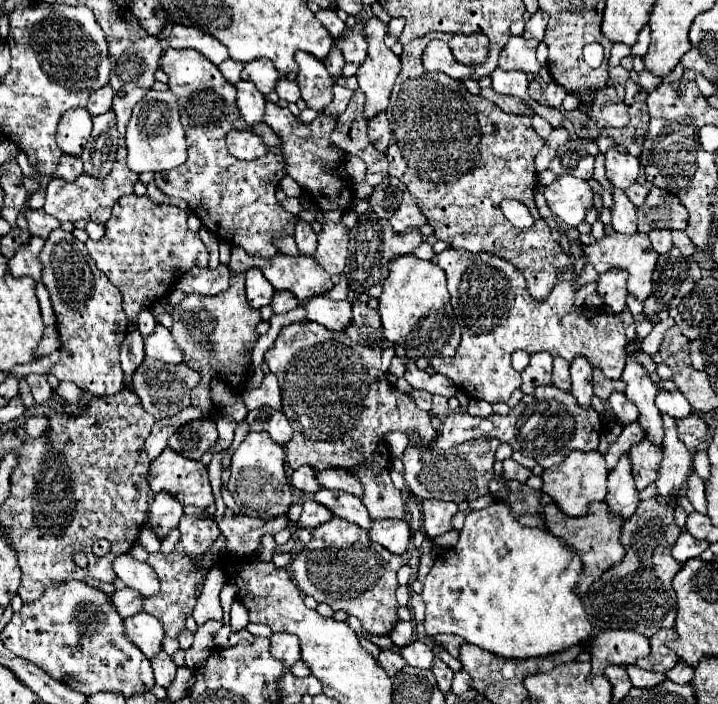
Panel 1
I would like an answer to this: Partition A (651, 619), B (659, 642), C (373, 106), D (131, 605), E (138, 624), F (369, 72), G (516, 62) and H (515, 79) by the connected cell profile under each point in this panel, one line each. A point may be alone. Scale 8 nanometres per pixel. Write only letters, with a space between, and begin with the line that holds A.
A
B
C F
D
E
G
H

